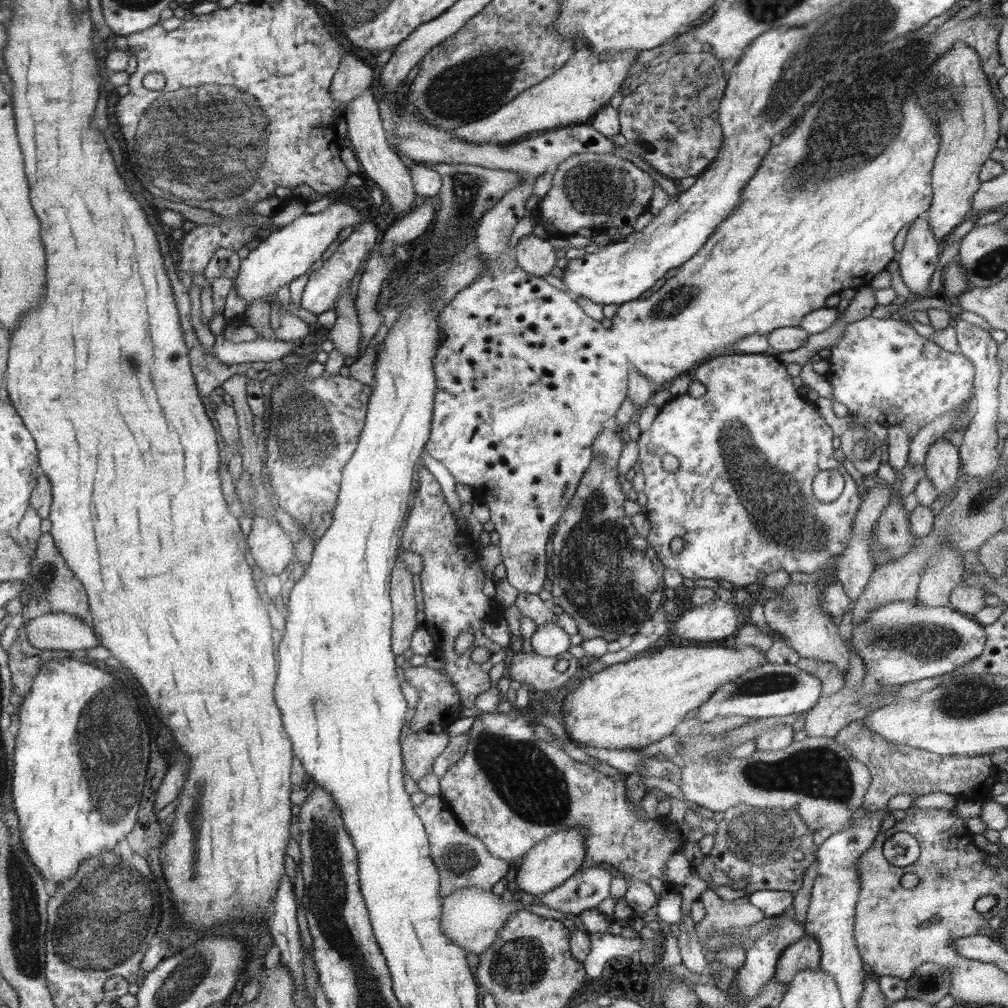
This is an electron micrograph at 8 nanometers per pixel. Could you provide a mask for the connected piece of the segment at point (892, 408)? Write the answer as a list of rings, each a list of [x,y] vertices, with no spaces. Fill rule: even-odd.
[[[872,316],[856,320],[846,326],[842,340],[829,349],[832,356],[828,359],[830,366],[824,376],[832,385],[834,400],[848,409],[848,415],[852,418],[850,430],[864,429],[866,424],[878,422],[886,428],[901,426],[908,433],[908,437],[914,439],[914,436],[921,432],[922,427],[946,414],[947,410],[959,408],[973,398],[972,362],[960,352],[946,352],[934,342],[919,336],[915,327],[908,325],[904,320],[899,322],[891,318],[878,320]]]

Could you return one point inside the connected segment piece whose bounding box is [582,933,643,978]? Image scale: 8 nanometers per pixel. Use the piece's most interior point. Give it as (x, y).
(604, 947)

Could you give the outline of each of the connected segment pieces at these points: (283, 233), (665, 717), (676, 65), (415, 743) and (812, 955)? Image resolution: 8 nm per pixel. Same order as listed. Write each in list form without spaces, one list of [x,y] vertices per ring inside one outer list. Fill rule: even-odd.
[[[336,202],[322,212],[305,214],[292,224],[271,231],[264,241],[242,259],[238,274],[233,279],[238,296],[250,307],[250,304],[270,297],[278,288],[290,284],[302,274],[311,272],[311,266],[321,260],[321,254],[337,239],[342,229],[360,224],[362,218],[362,212],[352,205]]]
[[[674,644],[650,655],[640,654],[628,662],[610,665],[586,677],[576,690],[570,691],[565,696],[563,700],[565,711],[560,721],[563,723],[567,738],[580,748],[585,746],[610,750],[643,748],[672,735],[676,726],[680,725],[689,713],[704,705],[722,685],[736,680],[741,674],[757,669],[757,666],[764,665],[766,662],[768,657],[765,652],[752,645],[740,650],[734,645],[685,647],[685,645]]]
[[[681,51],[666,59],[666,61],[660,61],[660,64],[658,62],[656,67],[655,65],[649,67],[650,75],[644,83],[631,91],[628,96],[624,97],[624,101],[620,104],[620,107],[617,108],[619,110],[621,133],[627,140],[627,145],[624,149],[632,154],[642,156],[642,158],[652,166],[652,168],[676,182],[682,178],[686,178],[687,176],[698,177],[701,173],[704,173],[709,164],[717,157],[717,154],[721,150],[721,146],[724,144],[724,131],[721,129],[720,123],[720,107],[721,99],[725,95],[725,88],[728,81],[724,75],[722,62],[723,60],[721,58],[718,58],[717,55],[713,55],[711,52],[701,51],[698,53],[686,53]]]
[[[419,730],[404,735],[402,750],[405,751],[406,772],[416,783],[432,772],[432,764],[446,750],[450,736],[446,730],[434,733],[432,730]]]
[[[805,935],[798,942],[787,946],[777,962],[775,978],[782,984],[790,984],[803,968],[819,968],[820,949],[814,937]]]

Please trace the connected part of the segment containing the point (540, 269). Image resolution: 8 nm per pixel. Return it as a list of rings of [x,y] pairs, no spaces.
[[[532,233],[519,238],[512,250],[521,267],[539,277],[550,274],[556,264],[556,252],[548,239],[536,237]]]

